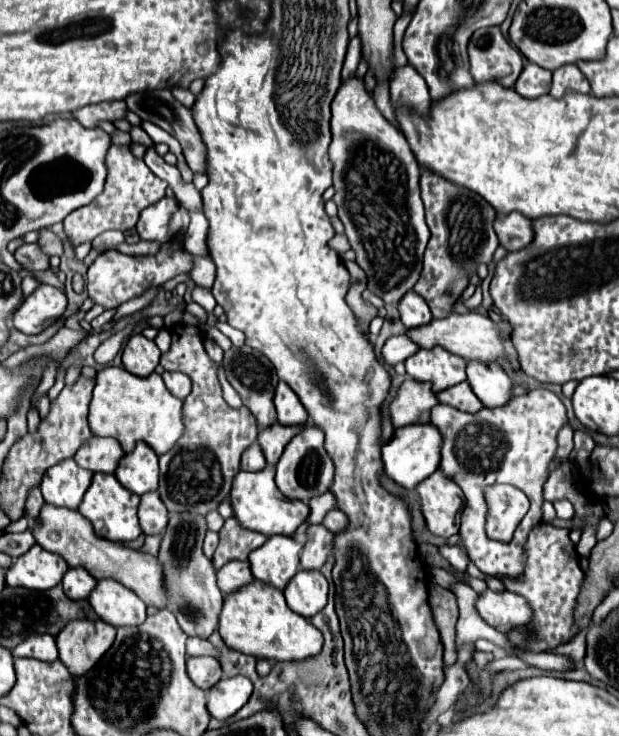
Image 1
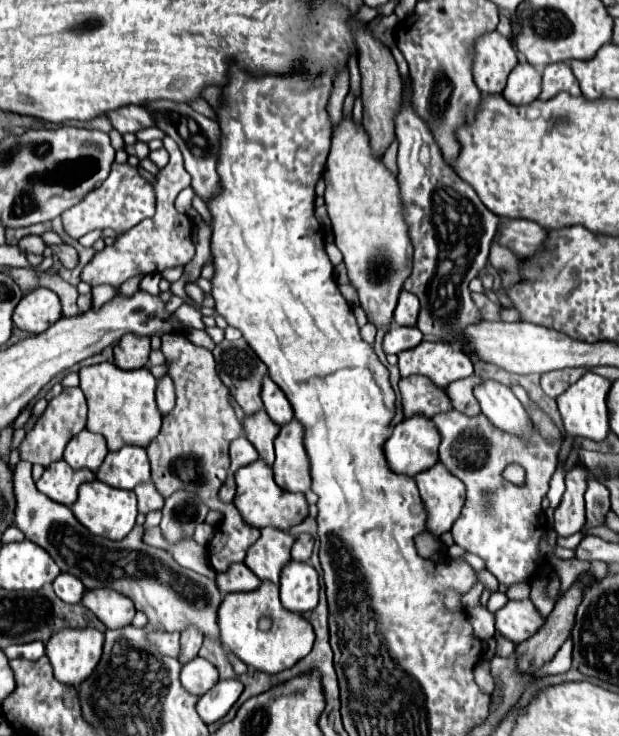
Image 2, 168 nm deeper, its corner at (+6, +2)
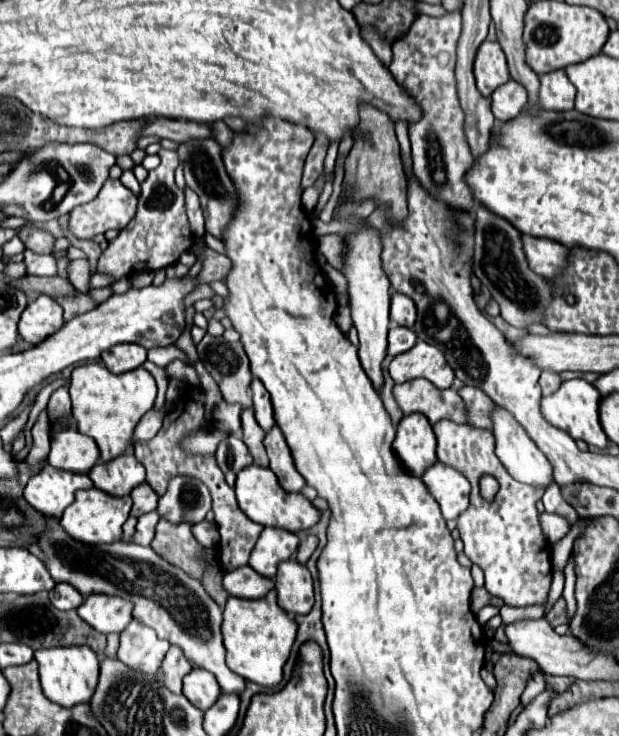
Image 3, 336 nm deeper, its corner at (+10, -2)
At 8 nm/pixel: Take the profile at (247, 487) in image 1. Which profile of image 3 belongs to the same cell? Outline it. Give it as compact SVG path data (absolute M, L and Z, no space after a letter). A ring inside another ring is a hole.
M251 464L237 474L235 492L239 508L261 526L275 526L289 532L299 532L315 526L321 518L321 512L313 508L313 504L301 492L285 492L277 482L277 476L269 468L261 468L257 464Z

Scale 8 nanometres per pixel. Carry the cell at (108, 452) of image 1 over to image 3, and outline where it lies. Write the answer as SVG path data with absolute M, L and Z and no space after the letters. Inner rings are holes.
M75 426L51 434L47 464L71 472L89 472L99 462L99 448L93 438L79 434Z

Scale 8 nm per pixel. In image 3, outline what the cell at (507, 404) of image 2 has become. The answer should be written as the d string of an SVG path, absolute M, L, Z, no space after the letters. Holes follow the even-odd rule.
M497 408L491 414L491 420L493 420L493 434L497 440L497 458L503 462L507 472L519 482L548 488L553 481L553 466L545 458L545 454L541 454L541 450L537 450L537 446L525 434L525 430L519 426L519 422L505 408Z

